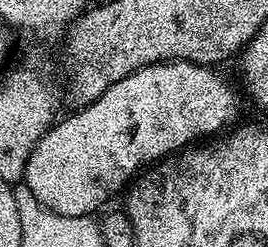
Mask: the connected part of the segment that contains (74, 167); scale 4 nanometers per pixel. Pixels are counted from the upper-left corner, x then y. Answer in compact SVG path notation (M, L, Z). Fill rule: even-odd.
M164 61L158 65L146 65L144 69L113 83L105 95L89 105L76 108L76 113L67 118L56 120L37 147L33 147L33 155L29 155L25 165L22 184L27 185L35 198L57 215L90 217L98 214L104 208L102 205L114 193L122 194L140 171L172 153L194 146L200 139L214 138L232 124L230 121L239 113L239 93L219 71L215 67L197 65L194 61Z

